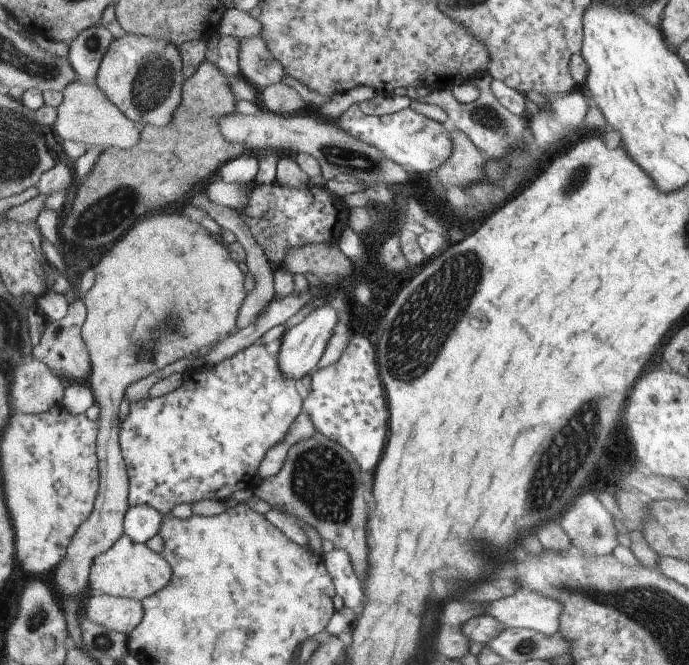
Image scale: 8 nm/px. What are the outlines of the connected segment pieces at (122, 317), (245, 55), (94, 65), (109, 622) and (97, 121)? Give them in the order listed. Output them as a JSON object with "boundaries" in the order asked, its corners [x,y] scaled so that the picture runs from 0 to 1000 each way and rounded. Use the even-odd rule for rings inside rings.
{"boundaries":[[[[261,317],[225,322],[199,335],[199,340],[184,349],[138,400],[138,427],[119,447],[128,466],[119,504],[134,541],[131,585],[147,615],[142,632],[147,729],[134,774],[118,788],[116,797],[104,812],[99,836],[77,862],[80,878],[93,893],[91,901],[113,896],[119,902],[120,896],[129,892],[131,865],[141,836],[161,827],[176,806],[181,805],[180,780],[189,764],[186,701],[174,669],[174,611],[181,589],[200,571],[263,540],[292,532],[311,514],[318,514],[347,496],[344,483],[348,466],[354,460],[354,451],[360,448],[360,441],[356,439],[356,415],[347,397],[329,379],[327,365],[286,334],[263,325]]],[[[382,56],[350,60],[350,117],[363,123],[370,134],[385,135],[406,125],[418,113],[414,101],[399,87]]],[[[142,38],[122,45],[104,62],[97,84],[112,114],[141,120],[148,90],[164,60],[161,48]]],[[[132,893],[125,908],[125,926],[186,956],[209,932],[209,910],[193,899]]],[[[115,120],[93,132],[93,149],[84,162],[77,195],[84,209],[122,214],[128,221],[170,221],[181,226],[197,221],[206,206],[206,191],[190,180],[139,125],[120,126]]]]}

